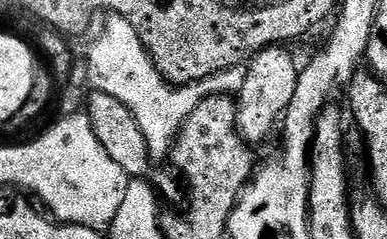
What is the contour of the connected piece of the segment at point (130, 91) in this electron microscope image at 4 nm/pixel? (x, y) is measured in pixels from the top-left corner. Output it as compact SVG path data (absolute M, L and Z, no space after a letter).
M114 16L111 21L106 23L105 34L93 46L88 46L87 52L89 59L88 84L94 90L114 96L115 99L123 103L124 107L130 109L131 115L135 117L135 122L138 123L145 140L149 144L149 155L153 159L157 159L157 157L168 158L171 153L171 146L177 140L178 133L181 132L181 124L188 119L191 111L195 111L195 107L204 97L212 97L215 91L224 90L221 88L224 87L226 78L221 75L195 81L192 85L180 87L170 85L165 76L155 67L155 63L149 57L149 52L145 50L145 44L136 35L131 24L127 23L126 19L117 16Z

